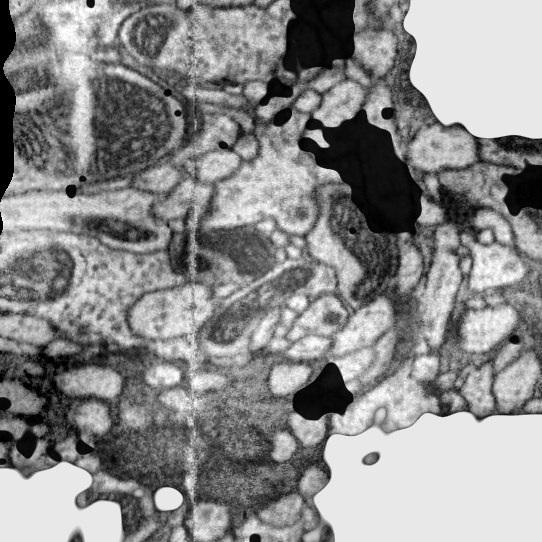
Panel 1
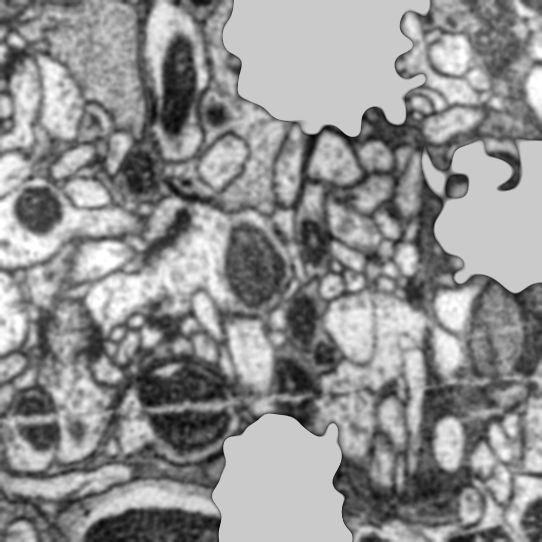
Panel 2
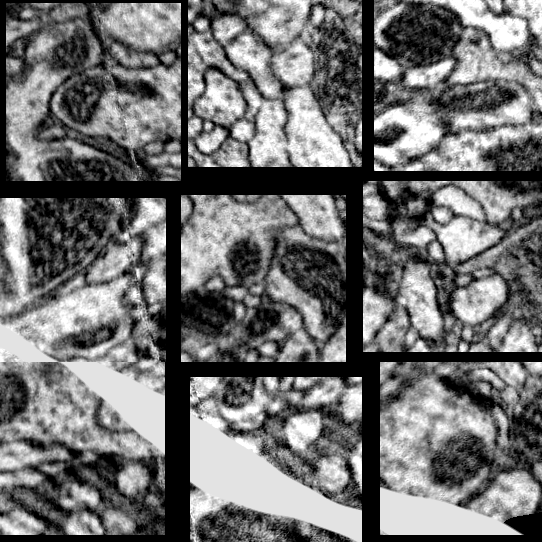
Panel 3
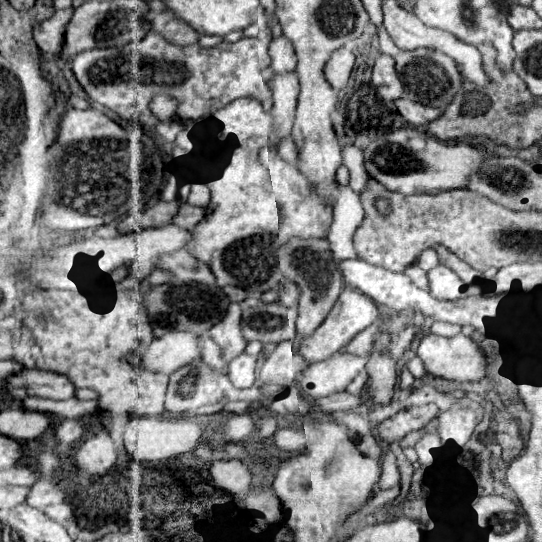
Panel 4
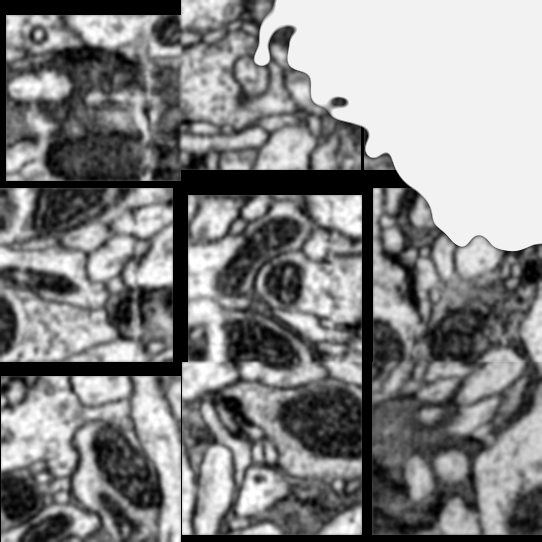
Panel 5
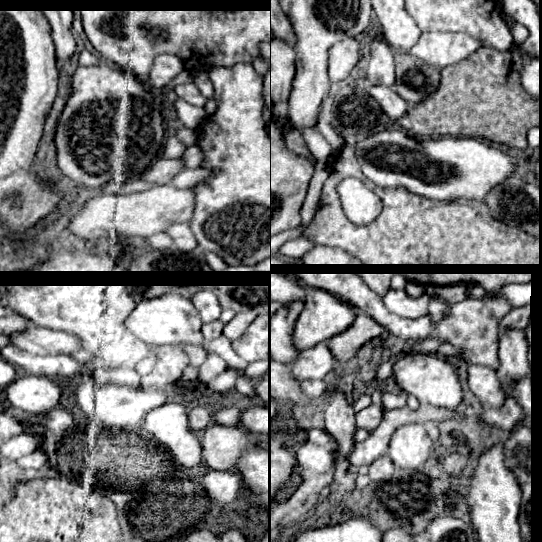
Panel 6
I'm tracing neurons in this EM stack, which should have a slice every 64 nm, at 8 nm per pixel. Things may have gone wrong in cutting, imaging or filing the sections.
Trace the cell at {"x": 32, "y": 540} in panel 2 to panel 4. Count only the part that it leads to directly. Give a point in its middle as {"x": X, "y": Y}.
{"x": 19, "y": 0}

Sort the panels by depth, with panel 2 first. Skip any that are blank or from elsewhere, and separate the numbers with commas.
2, 6, 4, 3, 1, 5

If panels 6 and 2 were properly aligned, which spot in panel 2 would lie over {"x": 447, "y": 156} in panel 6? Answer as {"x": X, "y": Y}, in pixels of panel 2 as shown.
{"x": 165, "y": 77}

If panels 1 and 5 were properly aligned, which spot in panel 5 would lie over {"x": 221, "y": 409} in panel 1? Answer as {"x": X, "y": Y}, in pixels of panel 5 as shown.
{"x": 178, "y": 111}

